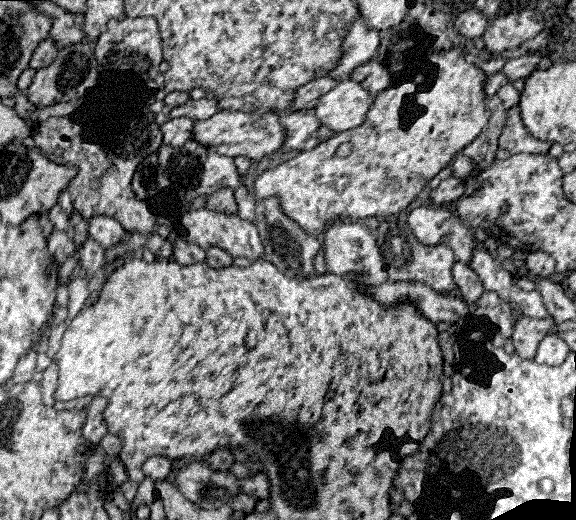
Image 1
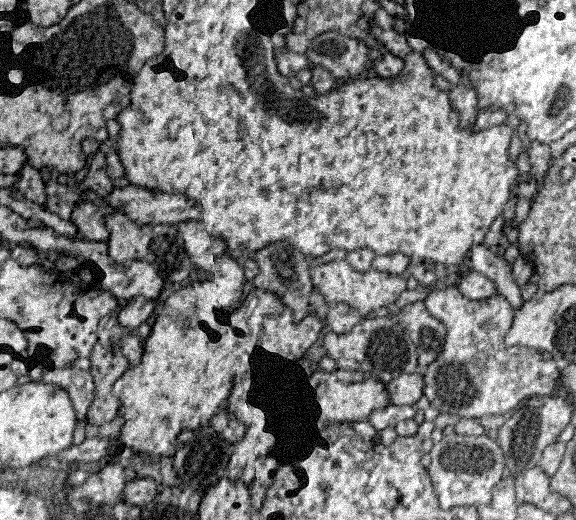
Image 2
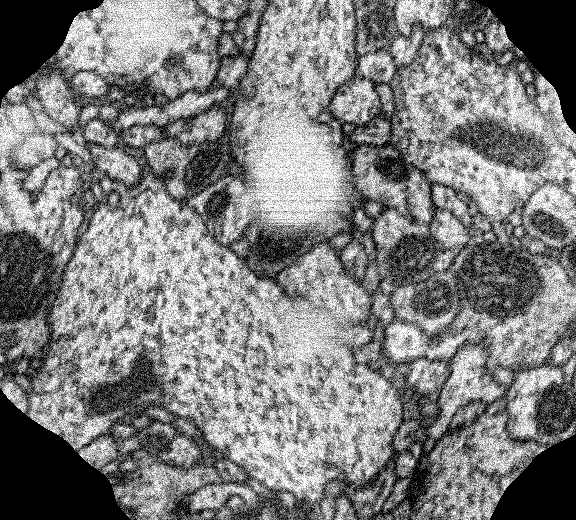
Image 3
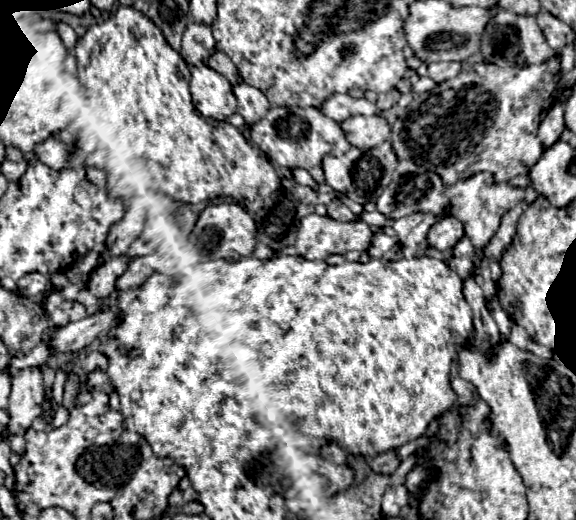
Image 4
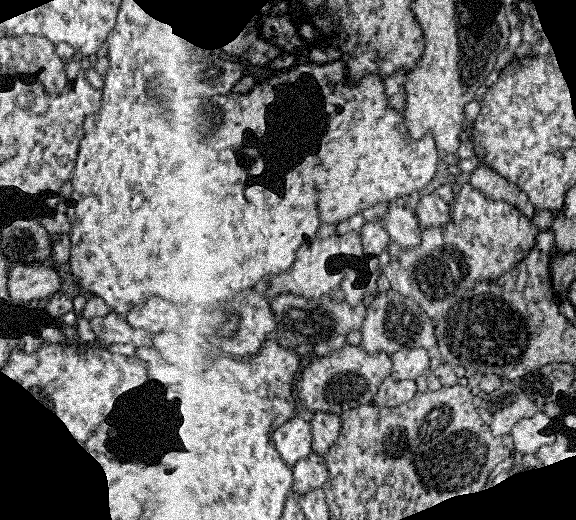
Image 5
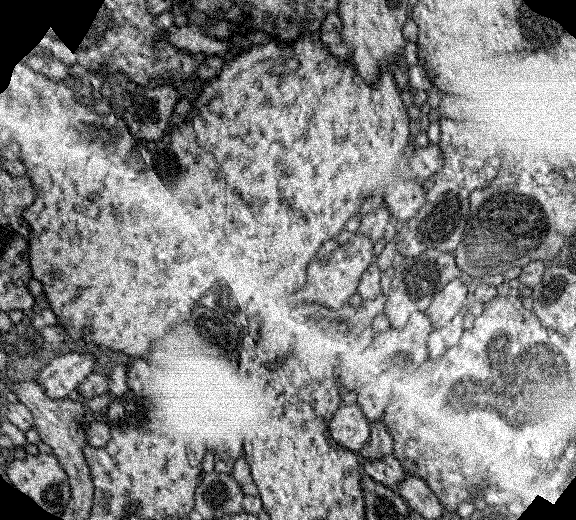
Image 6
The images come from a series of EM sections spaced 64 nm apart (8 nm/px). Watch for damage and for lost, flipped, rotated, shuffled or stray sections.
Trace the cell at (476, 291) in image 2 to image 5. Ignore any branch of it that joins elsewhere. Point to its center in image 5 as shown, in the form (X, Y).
(432, 209)

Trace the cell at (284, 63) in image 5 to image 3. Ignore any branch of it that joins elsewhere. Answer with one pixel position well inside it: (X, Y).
(228, 471)

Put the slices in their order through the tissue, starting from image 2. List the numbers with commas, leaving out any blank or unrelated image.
2, 1, 3, 4, 6, 5

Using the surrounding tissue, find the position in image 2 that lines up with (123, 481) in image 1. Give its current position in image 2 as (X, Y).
(422, 48)

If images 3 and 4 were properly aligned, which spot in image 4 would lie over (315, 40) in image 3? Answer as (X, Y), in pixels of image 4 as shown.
(141, 81)

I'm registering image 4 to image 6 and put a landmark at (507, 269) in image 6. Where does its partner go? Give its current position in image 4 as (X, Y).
(422, 93)

